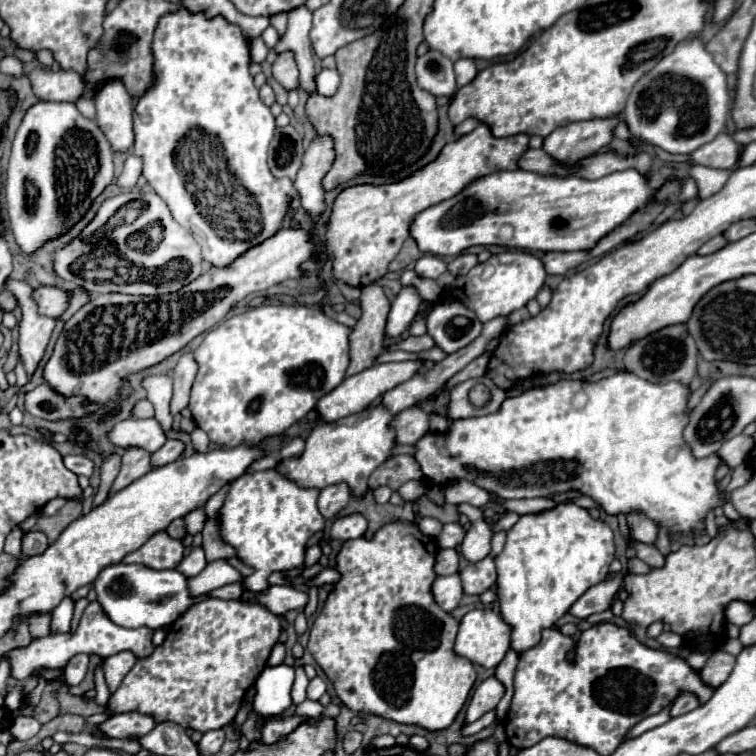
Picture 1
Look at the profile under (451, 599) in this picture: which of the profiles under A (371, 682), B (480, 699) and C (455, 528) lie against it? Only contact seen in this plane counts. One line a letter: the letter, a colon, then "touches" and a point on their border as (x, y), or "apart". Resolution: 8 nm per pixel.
A: touches (434, 598)
B: apart
C: apart

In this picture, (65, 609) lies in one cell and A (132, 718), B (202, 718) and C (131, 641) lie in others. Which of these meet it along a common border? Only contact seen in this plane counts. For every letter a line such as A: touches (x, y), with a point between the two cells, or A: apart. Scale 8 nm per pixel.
A: apart
B: apart
C: touches (61, 633)

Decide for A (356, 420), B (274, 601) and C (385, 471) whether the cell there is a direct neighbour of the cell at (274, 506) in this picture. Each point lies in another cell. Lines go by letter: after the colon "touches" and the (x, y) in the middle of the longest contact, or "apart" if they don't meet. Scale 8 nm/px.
A: touches (294, 482)
B: touches (255, 590)
C: apart

